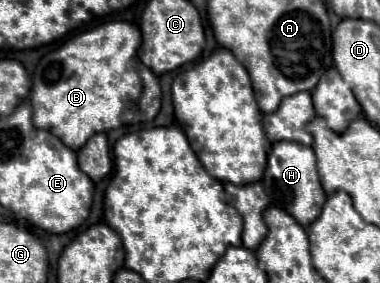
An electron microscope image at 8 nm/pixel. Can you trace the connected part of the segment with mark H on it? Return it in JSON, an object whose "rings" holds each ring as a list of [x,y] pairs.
{"rings":[[[294,141],[274,143],[272,153],[268,157],[268,167],[262,177],[262,185],[266,187],[270,203],[278,209],[284,209],[302,227],[308,227],[310,223],[314,223],[314,219],[318,219],[326,203],[326,193],[322,189],[318,169],[316,169],[316,155],[312,147],[306,147],[302,143],[294,143]]]}

